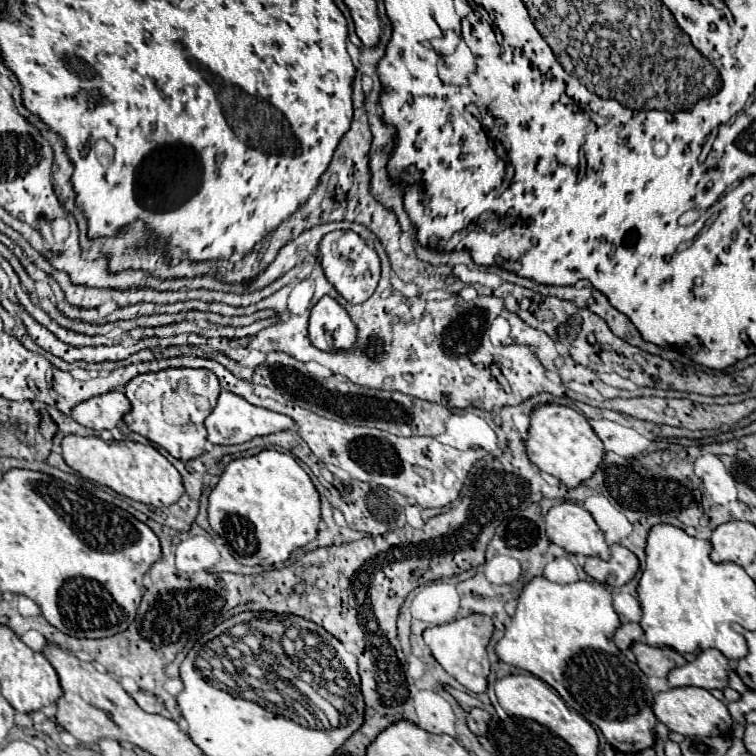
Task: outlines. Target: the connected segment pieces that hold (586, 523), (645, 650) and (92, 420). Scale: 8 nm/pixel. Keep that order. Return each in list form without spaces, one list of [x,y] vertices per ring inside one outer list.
[[[563,501],[547,511],[545,527],[551,543],[563,547],[567,553],[609,559],[609,547],[591,513],[581,505]]]
[[[637,643],[631,647],[631,651],[635,653],[639,669],[647,677],[667,677],[667,673],[673,667],[687,663],[675,649],[669,649],[669,647],[663,649],[663,647],[651,647],[645,643]]]
[[[109,391],[101,397],[91,397],[81,405],[75,405],[69,413],[77,423],[91,429],[113,429],[121,423],[121,417],[129,411],[129,401],[119,391]]]

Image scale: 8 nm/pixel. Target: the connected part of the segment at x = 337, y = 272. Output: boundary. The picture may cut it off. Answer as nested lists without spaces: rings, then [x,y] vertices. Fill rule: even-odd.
[[[331,231],[319,243],[321,253],[321,267],[327,281],[339,291],[339,295],[347,303],[363,303],[369,299],[379,283],[379,255],[371,245],[367,245],[357,233],[353,231]]]

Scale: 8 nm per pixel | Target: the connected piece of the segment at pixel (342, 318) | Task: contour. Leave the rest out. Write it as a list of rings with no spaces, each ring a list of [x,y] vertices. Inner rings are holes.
[[[321,297],[309,315],[309,339],[321,351],[351,349],[355,343],[355,325],[347,311],[331,297]]]

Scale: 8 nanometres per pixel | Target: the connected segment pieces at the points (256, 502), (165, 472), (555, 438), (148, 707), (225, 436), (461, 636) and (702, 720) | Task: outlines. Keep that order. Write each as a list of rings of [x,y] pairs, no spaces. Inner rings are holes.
[[[273,449],[231,461],[209,495],[207,513],[213,531],[227,541],[231,555],[243,565],[283,565],[295,549],[317,537],[317,523],[321,519],[319,493],[313,487],[309,475],[291,455]]]
[[[67,435],[63,439],[63,459],[65,463],[81,473],[83,477],[111,487],[119,495],[131,497],[145,505],[165,507],[175,503],[183,493],[183,483],[179,471],[151,445],[133,443],[133,441],[105,441],[101,437],[81,437]]]
[[[555,403],[539,405],[531,413],[531,425],[525,447],[533,465],[537,465],[543,473],[557,477],[567,487],[577,487],[579,483],[587,481],[597,471],[605,453],[601,439],[593,433],[589,421],[573,409]]]
[[[135,691],[135,693],[133,693],[133,699],[135,699],[137,705],[139,705],[143,711],[147,711],[147,713],[161,713],[161,711],[165,709],[163,703],[159,703],[155,695],[145,693],[145,691]]]
[[[221,391],[217,405],[213,407],[211,415],[205,419],[205,427],[207,427],[207,441],[211,441],[215,445],[237,445],[237,443],[245,443],[257,435],[269,435],[275,431],[291,429],[293,419],[289,419],[287,415],[281,415],[281,413],[273,413],[263,407],[255,407],[255,405],[247,403],[243,397],[233,395],[229,391]]]
[[[467,615],[457,621],[429,627],[423,631],[425,645],[431,649],[437,663],[453,675],[463,687],[467,687],[473,693],[485,693],[487,691],[487,675],[489,675],[489,659],[487,659],[487,643],[493,635],[493,621],[487,615]]]
[[[675,687],[663,693],[655,695],[653,701],[653,715],[669,727],[669,731],[681,733],[685,737],[691,735],[729,735],[729,727],[731,727],[731,717],[727,707],[715,699],[707,689],[699,689],[699,687]]]

